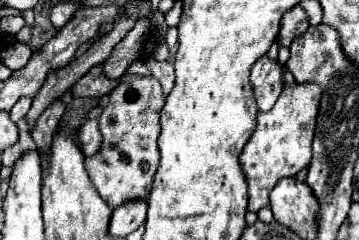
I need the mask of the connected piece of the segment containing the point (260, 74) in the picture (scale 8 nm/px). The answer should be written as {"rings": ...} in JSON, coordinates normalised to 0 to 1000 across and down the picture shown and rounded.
{"rings":[[[744,225],[727,233],[705,292],[699,292],[699,358],[705,358],[705,383],[710,383],[710,408],[716,408],[716,450],[727,467],[749,458],[783,375],[788,375],[788,275],[772,258],[772,250],[755,250]]]}

